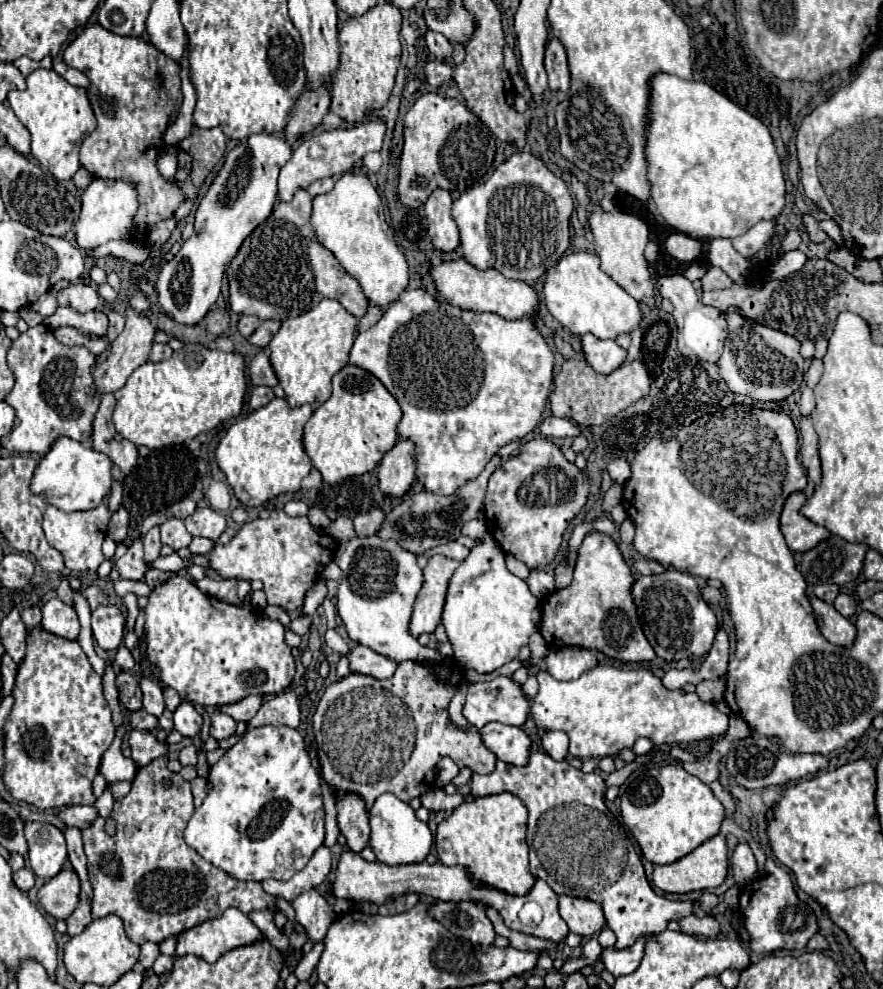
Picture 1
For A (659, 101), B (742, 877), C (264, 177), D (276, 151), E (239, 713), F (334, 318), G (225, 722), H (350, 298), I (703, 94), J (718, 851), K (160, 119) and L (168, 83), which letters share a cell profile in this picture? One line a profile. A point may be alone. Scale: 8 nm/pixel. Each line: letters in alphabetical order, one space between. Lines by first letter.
A I
B
C D
E
F
G
H
J
K L

